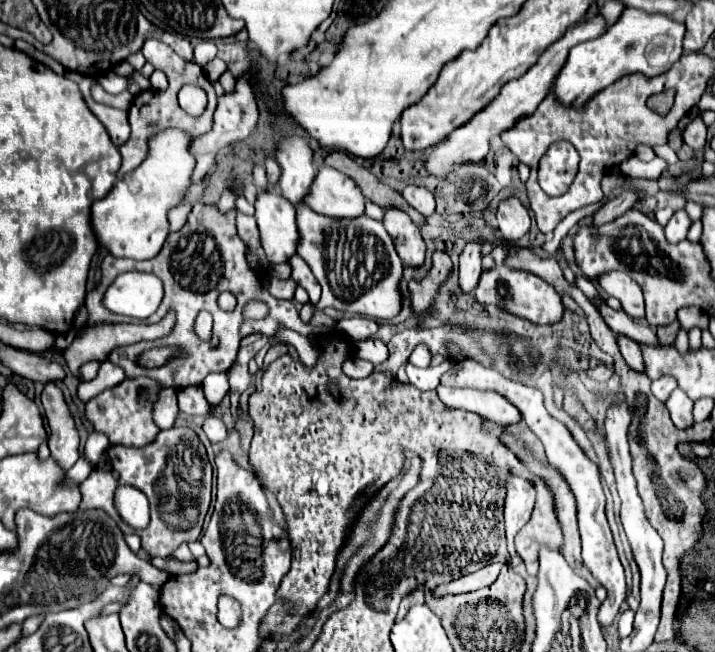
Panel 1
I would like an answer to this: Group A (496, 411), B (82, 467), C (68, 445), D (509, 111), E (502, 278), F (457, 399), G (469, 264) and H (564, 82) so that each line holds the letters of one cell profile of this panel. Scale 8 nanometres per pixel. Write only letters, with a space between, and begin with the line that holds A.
A F
B
C
D
E
G
H

